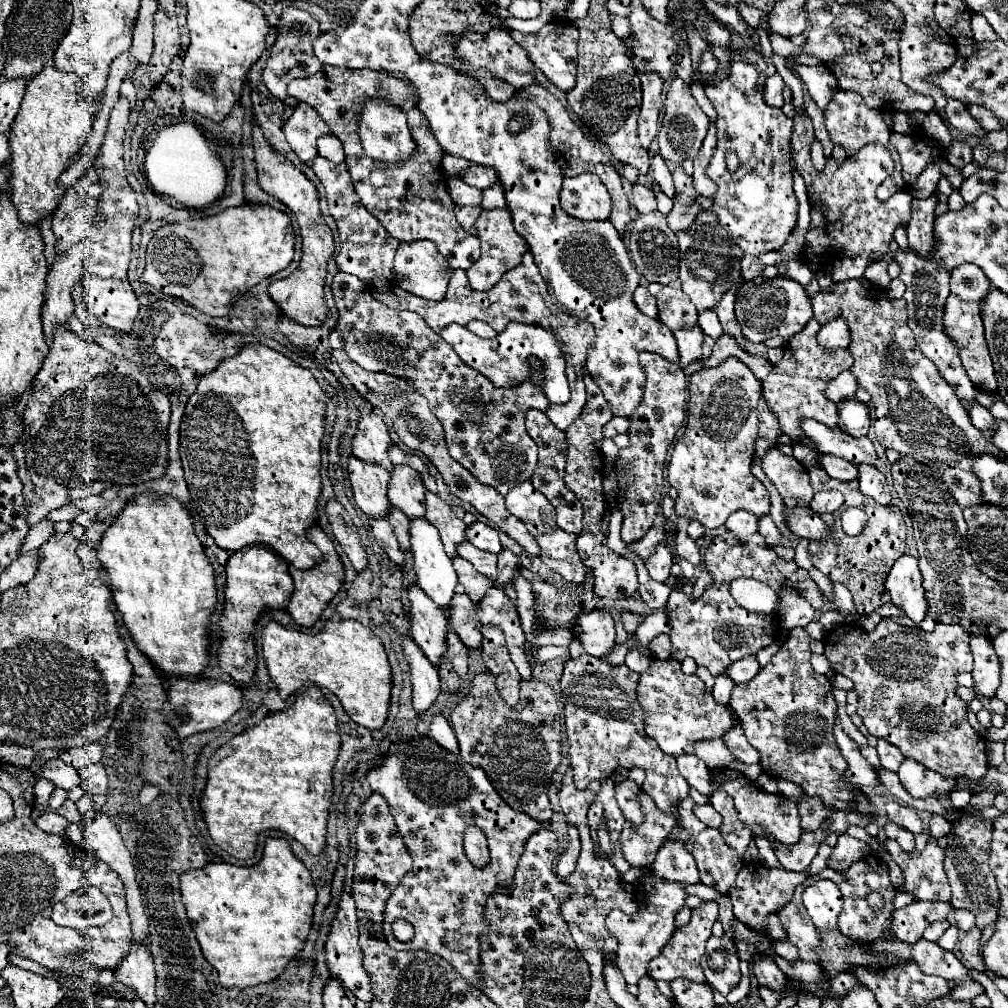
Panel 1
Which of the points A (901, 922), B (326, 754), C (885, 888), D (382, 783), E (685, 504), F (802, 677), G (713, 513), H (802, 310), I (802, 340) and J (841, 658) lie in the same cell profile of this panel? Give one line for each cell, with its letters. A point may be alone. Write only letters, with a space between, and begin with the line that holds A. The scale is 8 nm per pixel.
A
B
C
D
E G
F
H
I
J

